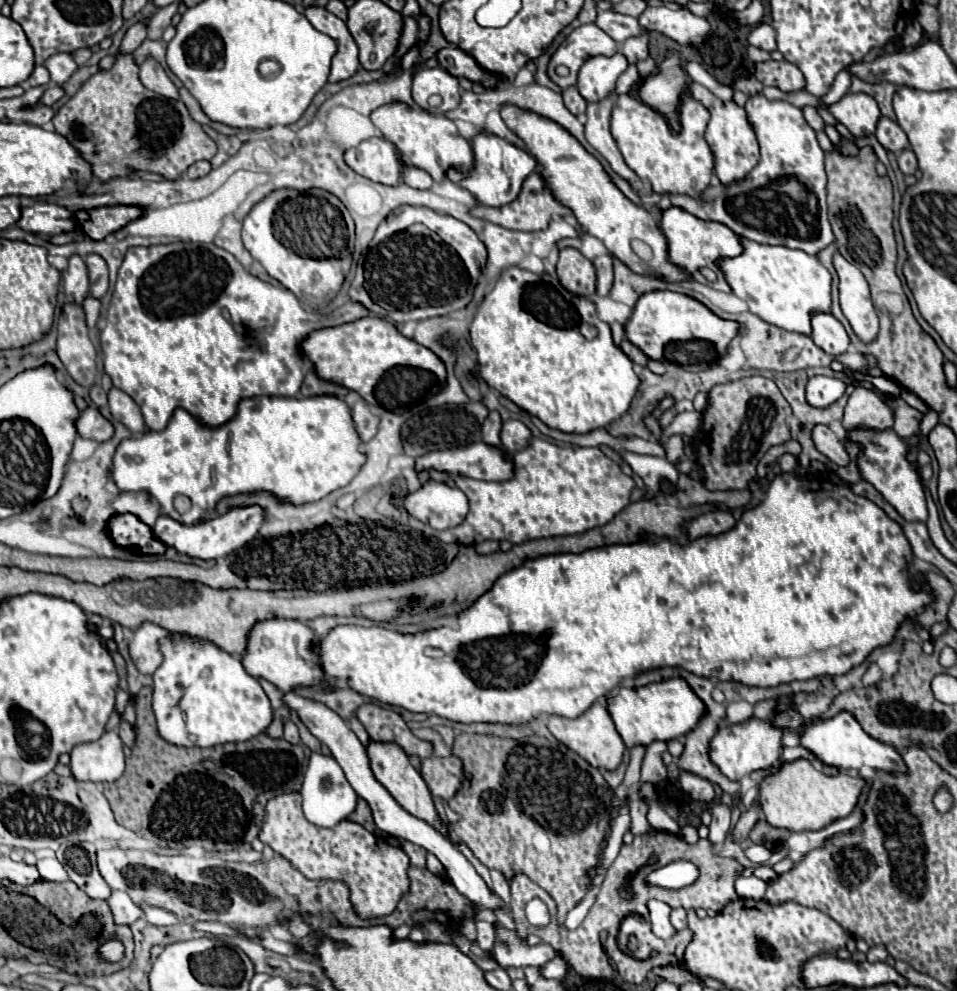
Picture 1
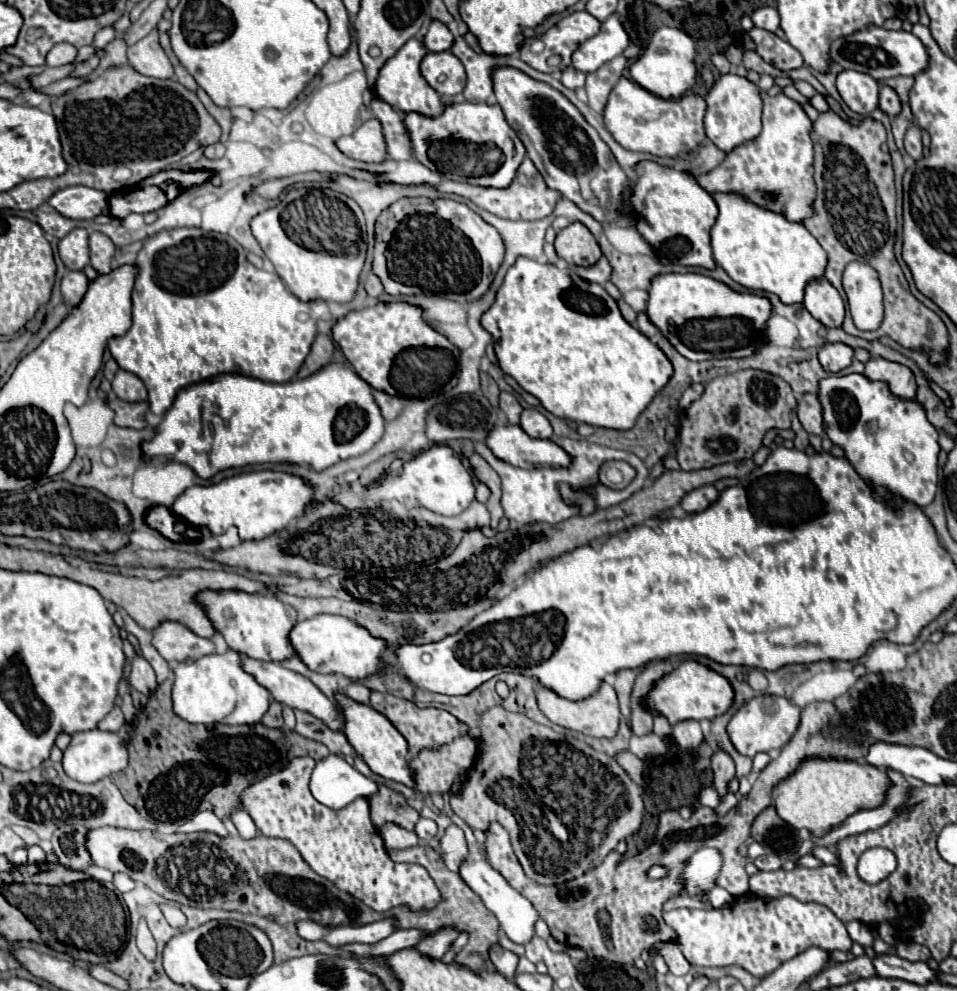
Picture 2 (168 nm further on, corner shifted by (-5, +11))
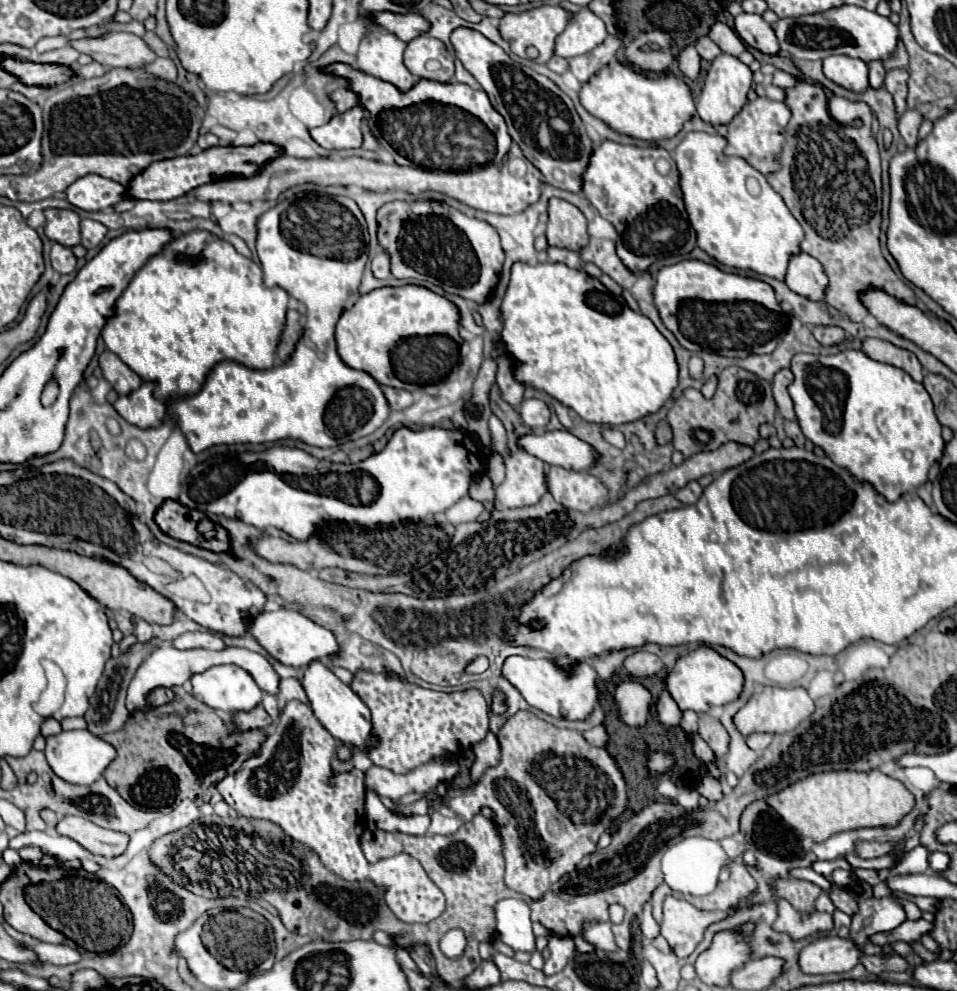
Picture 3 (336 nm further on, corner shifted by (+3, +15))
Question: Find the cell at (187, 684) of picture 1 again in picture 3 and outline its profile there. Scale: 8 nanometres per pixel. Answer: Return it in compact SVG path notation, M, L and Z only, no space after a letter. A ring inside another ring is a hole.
M217 665L191 675L193 695L201 697L215 711L251 711L261 703L263 691L237 665Z

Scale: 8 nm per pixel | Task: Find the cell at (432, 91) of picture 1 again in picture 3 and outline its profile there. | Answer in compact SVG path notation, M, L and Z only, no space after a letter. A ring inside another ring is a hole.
M429 35L409 41L405 49L407 69L421 79L433 79L439 83L453 81L453 59L453 53L449 53L441 41L435 41Z

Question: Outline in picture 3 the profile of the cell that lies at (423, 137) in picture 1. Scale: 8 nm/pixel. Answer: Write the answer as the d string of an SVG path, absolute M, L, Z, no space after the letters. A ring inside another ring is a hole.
M373 27L359 45L357 67L363 73L387 81L405 93L419 81L403 63L405 47L407 43L399 41L399 37L395 37L391 31Z

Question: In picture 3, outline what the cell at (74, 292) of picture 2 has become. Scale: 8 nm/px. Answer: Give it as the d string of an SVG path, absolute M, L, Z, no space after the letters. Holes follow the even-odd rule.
M53 243L53 249L51 249L51 265L57 273L61 275L69 275L75 271L75 265L77 265L77 259L75 255L71 253L71 249L63 249L63 245L59 243Z

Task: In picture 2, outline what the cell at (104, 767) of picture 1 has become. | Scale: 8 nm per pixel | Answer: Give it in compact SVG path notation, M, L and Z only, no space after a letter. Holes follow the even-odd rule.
M99 729L75 733L69 747L63 751L63 769L65 773L79 783L95 783L103 777L119 773L127 767L127 747L117 733L107 733Z

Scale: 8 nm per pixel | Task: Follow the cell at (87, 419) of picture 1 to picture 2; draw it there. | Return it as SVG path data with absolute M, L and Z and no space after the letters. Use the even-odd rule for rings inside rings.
M113 399L109 405L115 411L115 425L119 425L119 427L131 427L131 429L143 429L143 427L147 427L145 413L149 409L149 401L127 403L127 401Z

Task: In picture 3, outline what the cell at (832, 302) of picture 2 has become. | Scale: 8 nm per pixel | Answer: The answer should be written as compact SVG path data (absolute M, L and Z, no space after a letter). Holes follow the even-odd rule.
M799 253L799 257L791 259L785 283L791 291L809 301L823 301L829 279L817 259L807 253Z

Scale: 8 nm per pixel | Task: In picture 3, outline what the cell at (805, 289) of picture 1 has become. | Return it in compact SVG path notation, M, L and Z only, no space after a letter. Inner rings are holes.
M687 133L673 153L681 173L685 209L697 231L697 245L727 267L749 269L783 281L791 257L801 253L799 245L805 237L803 227L759 171L751 169L751 165L739 157L725 155L725 141L711 145L711 137L701 135L703 133ZM747 177L759 181L761 193L757 197L749 195L745 187Z

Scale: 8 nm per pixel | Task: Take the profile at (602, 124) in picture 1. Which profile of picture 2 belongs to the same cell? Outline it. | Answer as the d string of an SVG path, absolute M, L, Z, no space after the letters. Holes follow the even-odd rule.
M619 55L619 57L615 57L615 61L609 61L607 65L603 65L603 69L599 69L599 73L587 73L585 89L589 95L591 109L595 109L597 113L603 113L607 97L609 97L613 85L623 75L625 67L627 67L627 59L623 55Z

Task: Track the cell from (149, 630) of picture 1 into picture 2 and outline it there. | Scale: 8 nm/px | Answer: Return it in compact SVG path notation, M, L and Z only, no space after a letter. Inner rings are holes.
M167 621L153 631L153 645L163 655L163 659L171 663L199 659L207 653L215 653L213 639L199 637L173 621Z

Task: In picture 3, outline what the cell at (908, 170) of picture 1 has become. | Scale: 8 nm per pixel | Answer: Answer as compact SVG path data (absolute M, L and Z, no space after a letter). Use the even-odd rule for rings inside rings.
M907 109L901 117L899 117L899 133L903 137L903 141L907 143L907 147L915 147L917 145L917 129L921 125L921 113L915 109Z

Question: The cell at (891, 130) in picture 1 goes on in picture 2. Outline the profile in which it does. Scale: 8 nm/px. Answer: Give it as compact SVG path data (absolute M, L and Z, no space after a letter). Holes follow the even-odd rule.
M883 85L879 89L879 109L883 109L891 117L895 117L901 111L901 101L899 101L895 89L891 89L887 85Z

